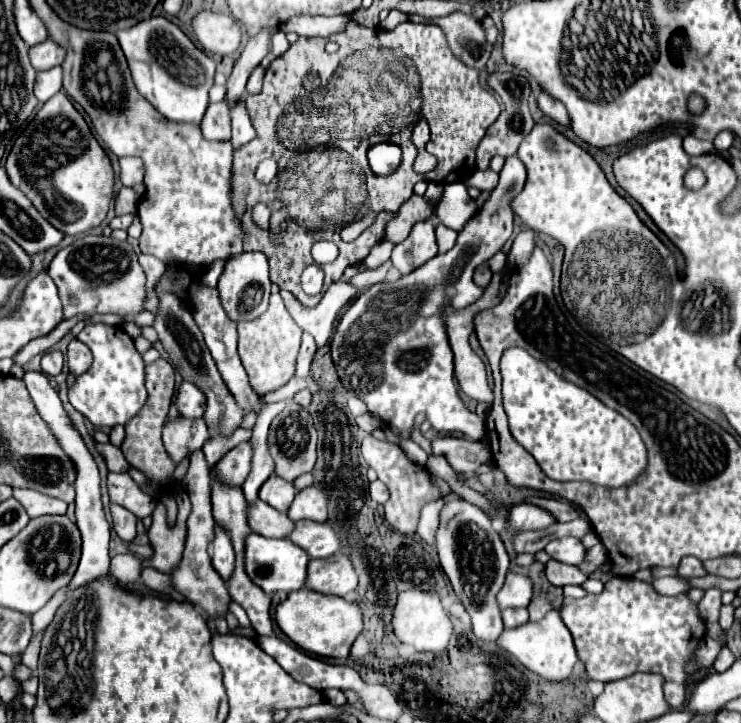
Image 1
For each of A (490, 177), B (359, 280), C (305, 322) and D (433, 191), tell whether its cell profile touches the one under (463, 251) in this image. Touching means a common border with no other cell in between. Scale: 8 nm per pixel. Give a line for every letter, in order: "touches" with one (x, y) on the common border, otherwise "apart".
A: touches (497, 182)
B: touches (373, 285)
C: touches (339, 316)
D: apart

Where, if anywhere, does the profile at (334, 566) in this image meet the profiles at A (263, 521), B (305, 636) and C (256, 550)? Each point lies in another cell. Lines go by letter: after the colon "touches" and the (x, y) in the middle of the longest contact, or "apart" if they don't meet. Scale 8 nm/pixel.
A: apart
B: touches (325, 593)
C: touches (307, 572)

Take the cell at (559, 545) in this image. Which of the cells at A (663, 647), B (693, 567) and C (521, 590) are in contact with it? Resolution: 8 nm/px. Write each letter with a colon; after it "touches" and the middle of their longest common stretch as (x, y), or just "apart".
A: apart
B: apart
C: apart

